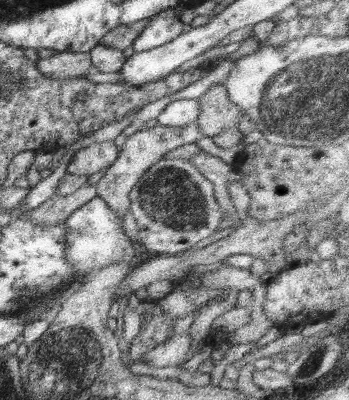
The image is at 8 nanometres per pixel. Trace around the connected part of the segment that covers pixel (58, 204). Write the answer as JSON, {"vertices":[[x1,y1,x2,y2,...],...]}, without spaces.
{"vertices":[[87,183,69,195,53,196,41,207,21,214,18,218,34,219,40,226,52,226,62,220,65,221,76,209,89,203,94,197,97,197,95,185]]}

